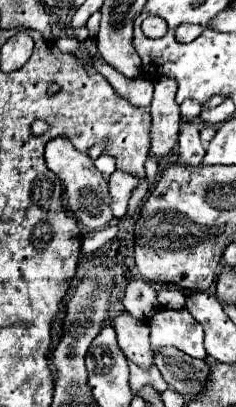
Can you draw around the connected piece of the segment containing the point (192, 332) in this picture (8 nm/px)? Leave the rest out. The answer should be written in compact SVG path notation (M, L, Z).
M159 309L149 321L149 329L153 349L173 345L195 359L207 359L207 351L203 347L203 327L191 319L191 313L187 313L187 309Z

